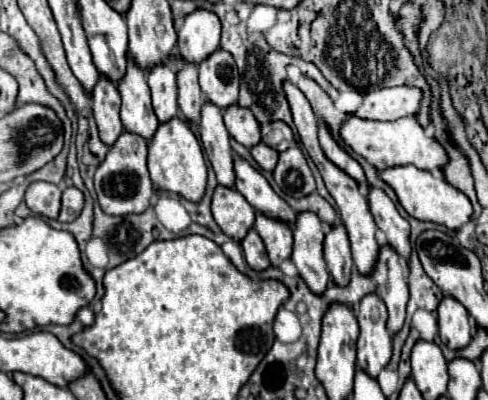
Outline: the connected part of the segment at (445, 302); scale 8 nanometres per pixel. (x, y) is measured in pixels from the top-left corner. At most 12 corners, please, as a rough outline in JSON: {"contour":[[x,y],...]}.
{"contour":[[450,295],[438,305],[442,343],[466,347],[472,337],[466,307]]}

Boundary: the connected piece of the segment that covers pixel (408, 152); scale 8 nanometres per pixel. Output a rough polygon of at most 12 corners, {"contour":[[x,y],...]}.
{"contour":[[352,115],[342,139],[378,171],[440,171],[446,149],[416,117]]}

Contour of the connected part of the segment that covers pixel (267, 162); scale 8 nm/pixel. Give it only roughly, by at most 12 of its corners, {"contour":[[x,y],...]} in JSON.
{"contour":[[266,143],[250,149],[252,157],[266,171],[272,171],[278,161],[278,151]]}

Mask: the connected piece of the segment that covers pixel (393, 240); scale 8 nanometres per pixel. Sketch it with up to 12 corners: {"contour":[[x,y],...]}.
{"contour":[[368,187],[368,205],[378,229],[402,257],[410,255],[410,225],[390,197]]}

